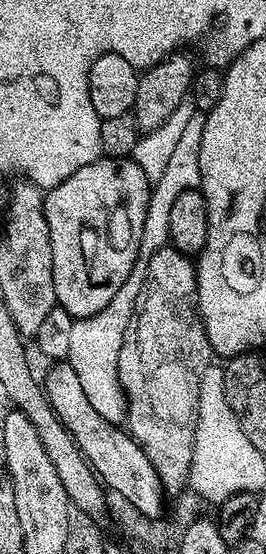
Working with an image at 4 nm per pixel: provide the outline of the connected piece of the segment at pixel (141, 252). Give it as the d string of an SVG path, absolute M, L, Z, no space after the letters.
M193 111L190 122L178 137L170 162L162 178L151 185L146 206L146 222L142 225L142 242L138 246L138 258L132 267L130 278L122 282L122 290L110 298L107 306L102 306L98 314L90 314L84 320L73 319L70 330L70 350L66 363L78 374L78 382L82 382L82 390L86 390L86 398L90 398L90 406L102 414L110 423L123 425L128 411L128 402L124 388L118 378L118 352L122 350L122 338L128 329L128 316L134 310L134 302L138 302L138 294L142 290L142 282L146 278L146 266L150 258L160 248L168 244L170 234L170 210L174 206L174 198L184 190L200 187L200 167L198 166L198 150L202 142L205 113Z

